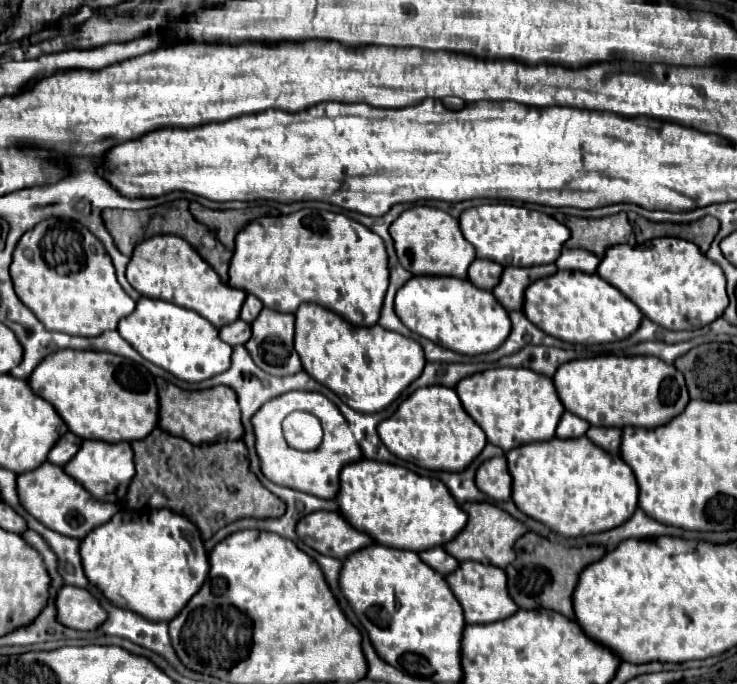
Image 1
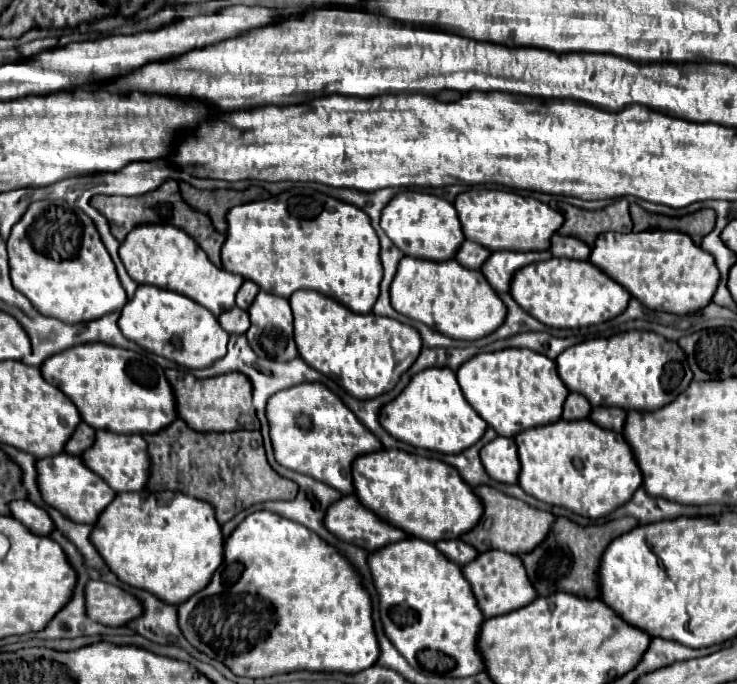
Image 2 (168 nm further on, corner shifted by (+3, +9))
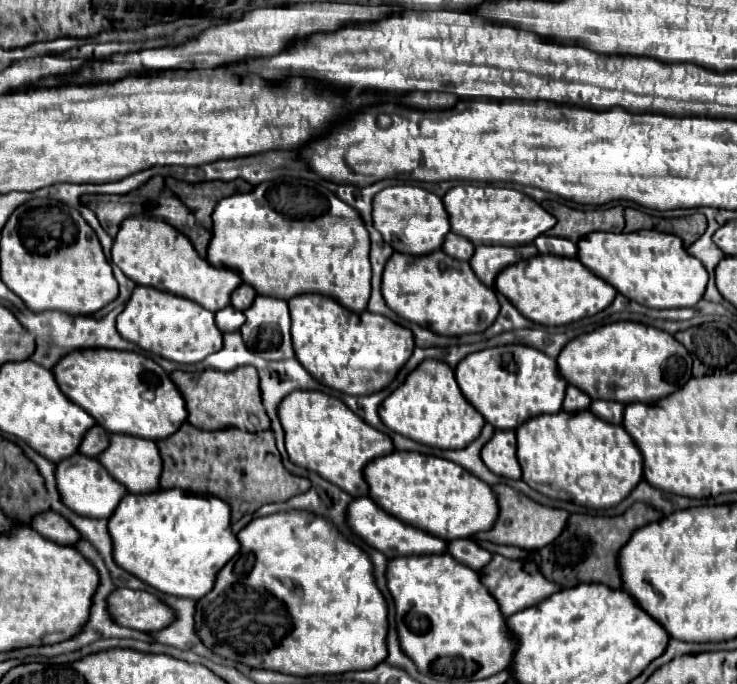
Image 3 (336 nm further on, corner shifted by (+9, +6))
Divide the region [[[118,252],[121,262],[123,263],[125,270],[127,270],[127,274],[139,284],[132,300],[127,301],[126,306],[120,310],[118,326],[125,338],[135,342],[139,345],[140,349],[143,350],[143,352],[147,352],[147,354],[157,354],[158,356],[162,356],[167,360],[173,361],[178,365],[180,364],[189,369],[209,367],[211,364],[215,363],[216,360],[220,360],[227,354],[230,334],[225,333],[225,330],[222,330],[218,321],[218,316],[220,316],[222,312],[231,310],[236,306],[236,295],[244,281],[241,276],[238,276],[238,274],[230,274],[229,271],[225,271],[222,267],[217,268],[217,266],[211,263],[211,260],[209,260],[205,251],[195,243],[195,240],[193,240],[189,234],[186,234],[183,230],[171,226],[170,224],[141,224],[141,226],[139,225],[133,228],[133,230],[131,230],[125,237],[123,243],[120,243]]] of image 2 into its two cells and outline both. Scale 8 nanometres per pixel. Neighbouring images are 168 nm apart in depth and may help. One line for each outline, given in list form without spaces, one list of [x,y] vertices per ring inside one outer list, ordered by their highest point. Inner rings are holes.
[[[141,224],[127,234],[123,243],[120,243],[118,250],[121,262],[127,270],[127,274],[139,285],[157,286],[157,288],[171,290],[187,296],[191,300],[201,304],[207,310],[210,310],[215,317],[218,317],[227,310],[236,306],[236,295],[243,285],[244,279],[238,274],[230,274],[222,267],[217,268],[205,251],[195,243],[195,240],[186,234],[183,230],[171,226],[170,224]]]
[[[139,285],[136,290],[132,300],[127,301],[126,306],[120,310],[118,326],[125,338],[139,345],[143,352],[157,354],[189,369],[209,367],[227,354],[230,334],[222,330],[218,317],[210,310],[183,294],[157,286]]]

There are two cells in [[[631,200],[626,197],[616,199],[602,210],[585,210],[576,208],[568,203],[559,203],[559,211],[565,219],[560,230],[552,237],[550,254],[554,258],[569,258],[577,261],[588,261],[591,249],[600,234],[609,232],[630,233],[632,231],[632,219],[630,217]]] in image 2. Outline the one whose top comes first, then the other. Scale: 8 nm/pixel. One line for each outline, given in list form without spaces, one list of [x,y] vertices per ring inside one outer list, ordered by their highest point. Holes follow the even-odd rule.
[[[621,197],[602,210],[590,211],[561,202],[559,211],[565,222],[557,233],[561,236],[579,238],[589,247],[593,247],[600,234],[630,233],[632,231],[630,203],[629,198]]]
[[[555,233],[552,237],[550,254],[554,258],[569,258],[577,261],[588,261],[592,247],[579,238],[561,236]]]

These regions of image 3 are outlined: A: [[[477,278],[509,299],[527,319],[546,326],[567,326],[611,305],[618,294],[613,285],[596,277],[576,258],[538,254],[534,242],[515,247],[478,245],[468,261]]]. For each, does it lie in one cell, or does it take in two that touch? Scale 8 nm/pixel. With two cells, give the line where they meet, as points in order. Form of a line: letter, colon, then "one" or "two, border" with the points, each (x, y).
A: two, border (538, 254), (509, 264), (494, 278), (494, 287)

